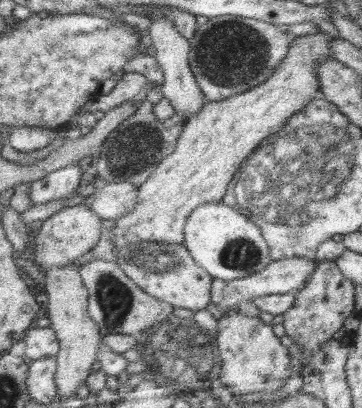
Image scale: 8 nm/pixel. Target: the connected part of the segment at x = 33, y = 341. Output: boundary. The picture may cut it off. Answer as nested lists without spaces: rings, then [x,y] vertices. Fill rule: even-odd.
[[[50,327],[32,328],[27,331],[25,342],[25,356],[28,360],[39,360],[54,357],[61,350],[59,336]]]

